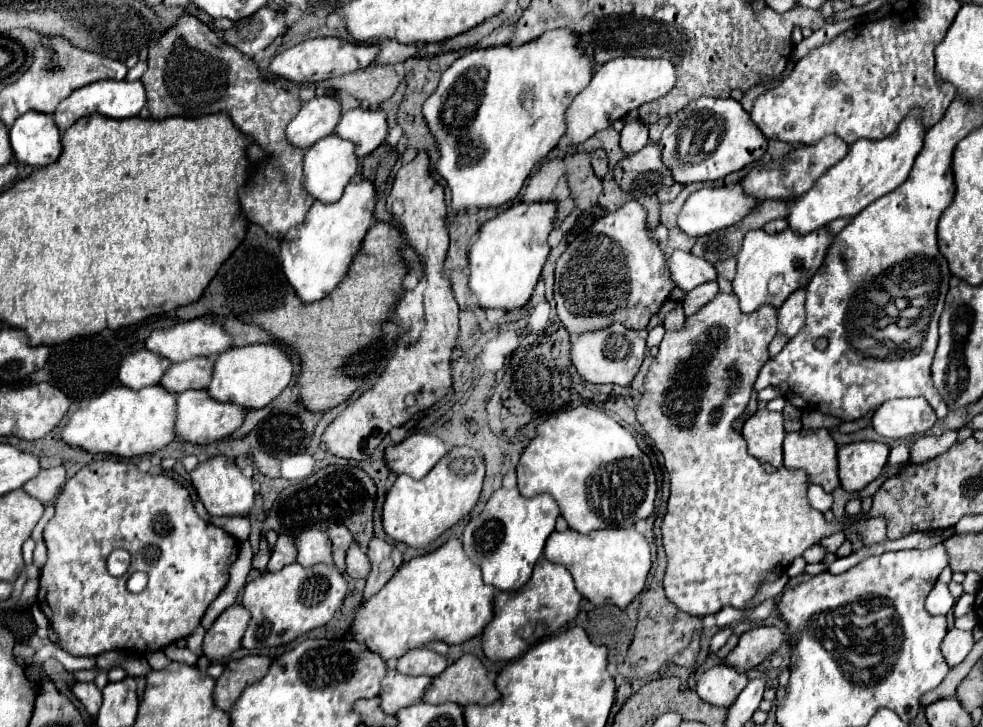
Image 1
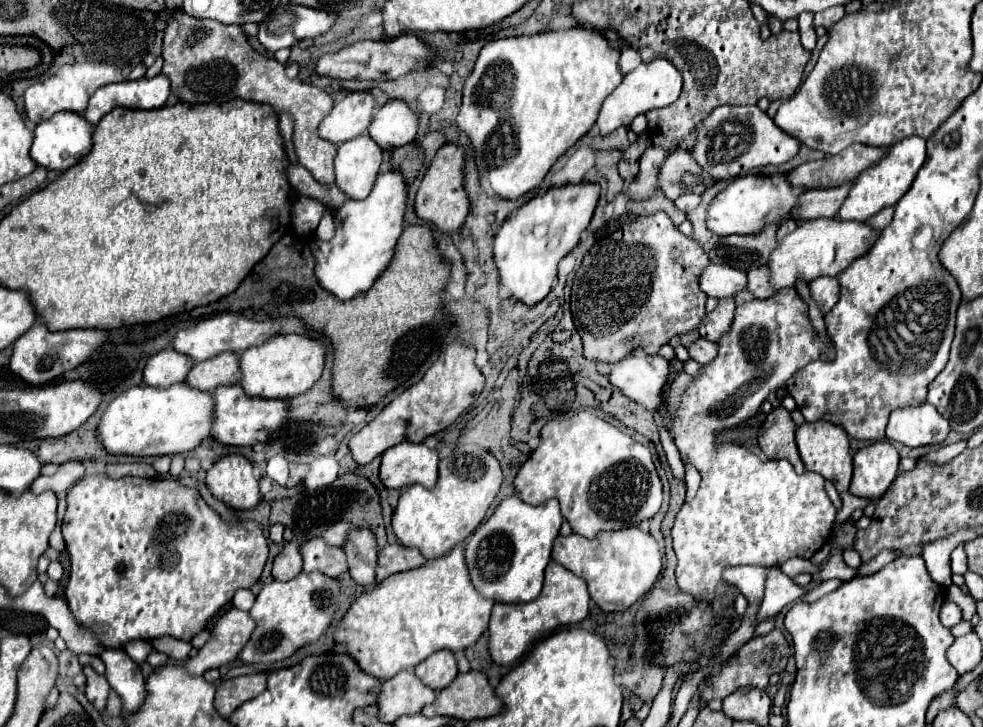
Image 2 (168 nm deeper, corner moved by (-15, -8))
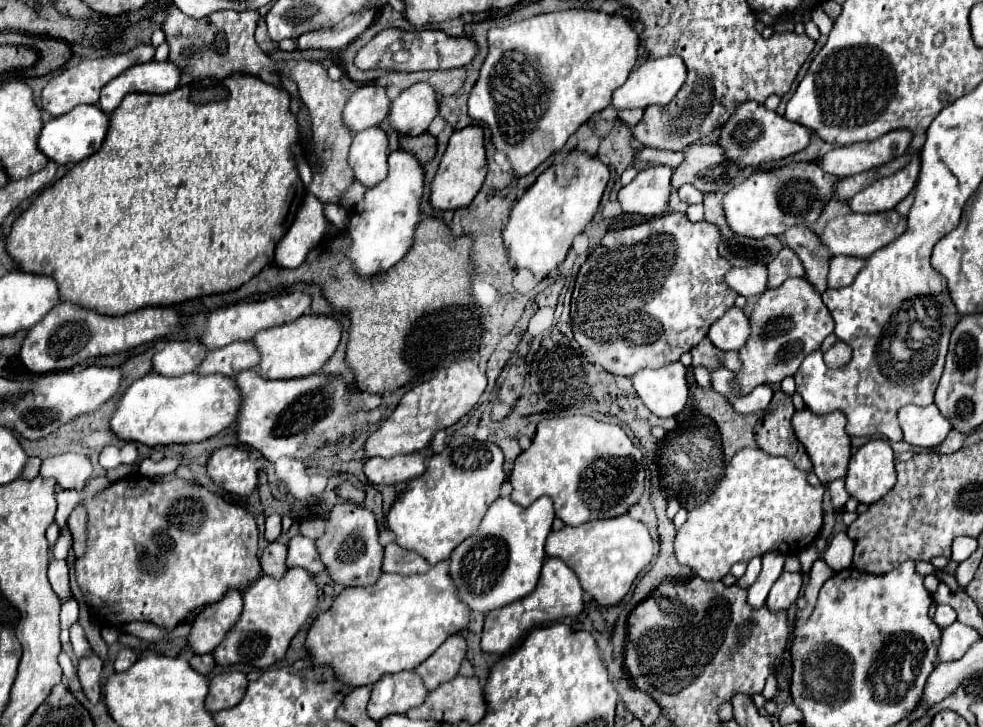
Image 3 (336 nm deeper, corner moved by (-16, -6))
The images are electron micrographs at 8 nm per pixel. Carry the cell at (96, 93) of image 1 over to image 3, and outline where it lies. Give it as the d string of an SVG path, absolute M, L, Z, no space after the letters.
M150 60L144 64L136 64L124 70L120 76L116 76L102 88L98 106L106 114L112 114L120 106L124 96L130 92L166 94L176 90L178 82L180 82L180 70L170 60L166 62Z

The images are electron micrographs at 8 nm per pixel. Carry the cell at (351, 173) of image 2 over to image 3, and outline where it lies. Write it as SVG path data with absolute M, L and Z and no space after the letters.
M380 126L356 132L350 146L350 166L354 178L372 188L388 174L388 136Z

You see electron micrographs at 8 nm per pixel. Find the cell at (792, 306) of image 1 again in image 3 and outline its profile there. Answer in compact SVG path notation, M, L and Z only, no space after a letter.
M836 256L830 262L830 274L828 274L828 286L830 288L842 288L848 286L856 274L864 266L864 258L854 258L854 256Z

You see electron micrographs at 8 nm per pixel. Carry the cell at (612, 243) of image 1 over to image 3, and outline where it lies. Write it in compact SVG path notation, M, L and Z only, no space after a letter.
M666 212L662 216L650 218L644 224L636 224L636 226L624 228L624 230L608 232L602 238L600 246L582 264L582 268L578 272L578 278L576 278L576 284L574 284L574 292L572 292L572 312L570 312L570 316L572 316L572 332L574 332L576 342L580 344L582 354L586 356L586 360L590 364L602 366L610 374L630 376L630 374L636 374L636 372L640 372L644 368L666 366L668 362L676 362L676 360L680 360L682 354L690 352L690 348L694 348L708 334L708 328L718 318L722 318L730 308L734 308L734 300L738 298L738 294L732 288L724 286L724 274L726 274L726 270L732 270L732 266L730 266L730 262L724 262L724 258L720 258L718 244L720 244L720 230L718 230L716 224L690 222L686 214L678 214L678 212Z

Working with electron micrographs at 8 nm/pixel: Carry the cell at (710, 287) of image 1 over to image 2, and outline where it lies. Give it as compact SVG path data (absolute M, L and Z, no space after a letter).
M733 296L721 298L717 308L701 320L701 326L699 326L701 338L711 340L711 342L719 340L729 330L731 320L733 320L733 312L735 312L735 298Z

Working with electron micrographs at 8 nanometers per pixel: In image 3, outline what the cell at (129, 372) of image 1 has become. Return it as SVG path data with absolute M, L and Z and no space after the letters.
M170 340L154 354L154 370L162 376L182 376L196 372L200 362L206 358L208 348L200 346L198 340Z

